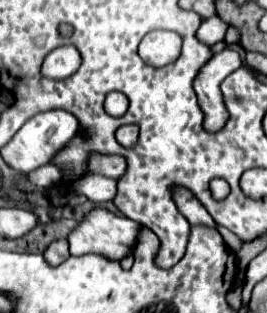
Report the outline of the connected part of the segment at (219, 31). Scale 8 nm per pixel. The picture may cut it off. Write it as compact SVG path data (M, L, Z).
M213 16L213 18L203 20L201 28L197 30L197 38L199 38L203 44L215 44L215 42L221 42L221 40L225 38L227 28L229 28L229 26L227 26L219 16Z

